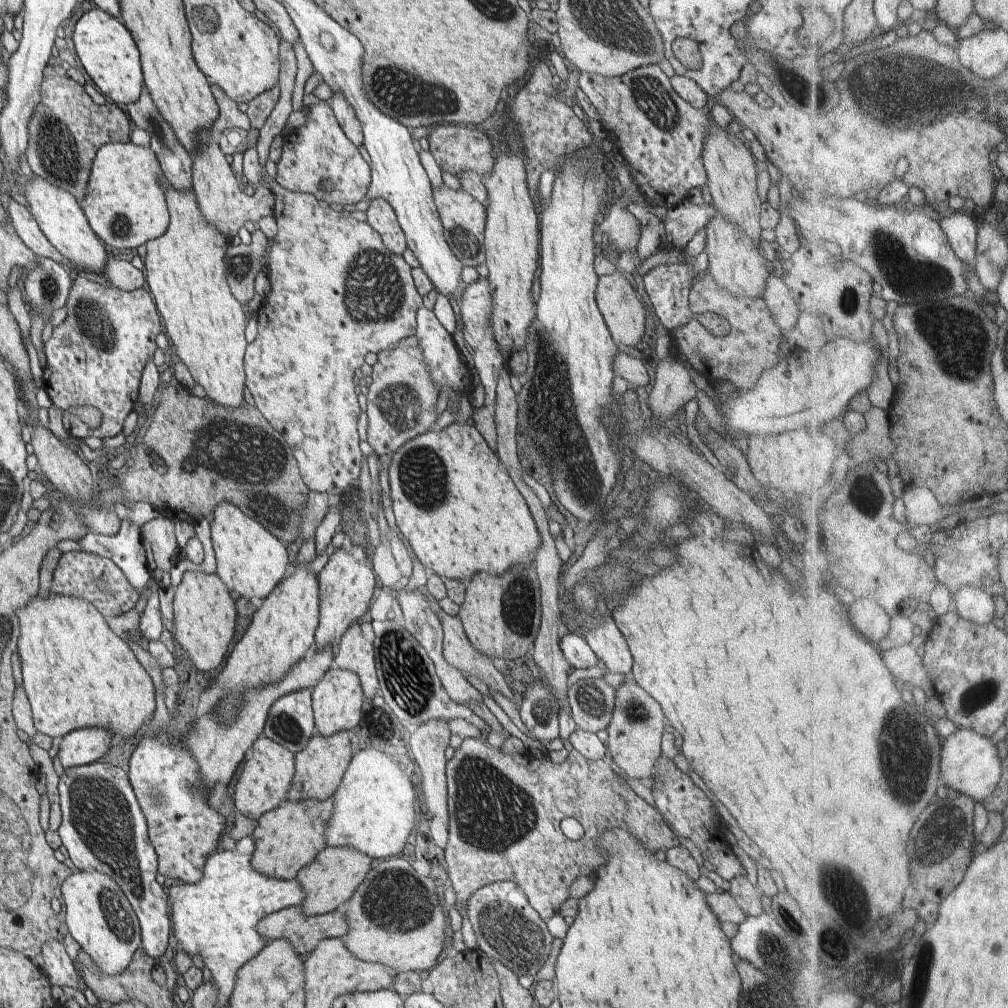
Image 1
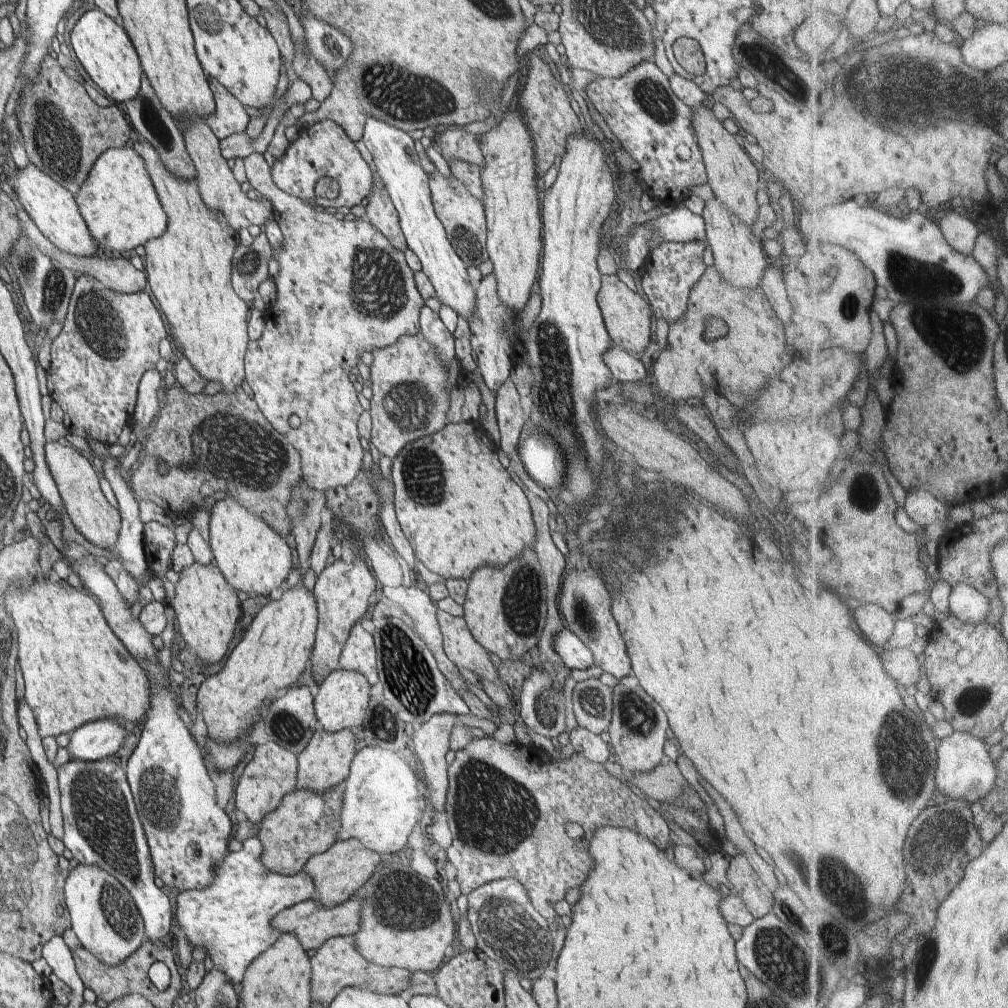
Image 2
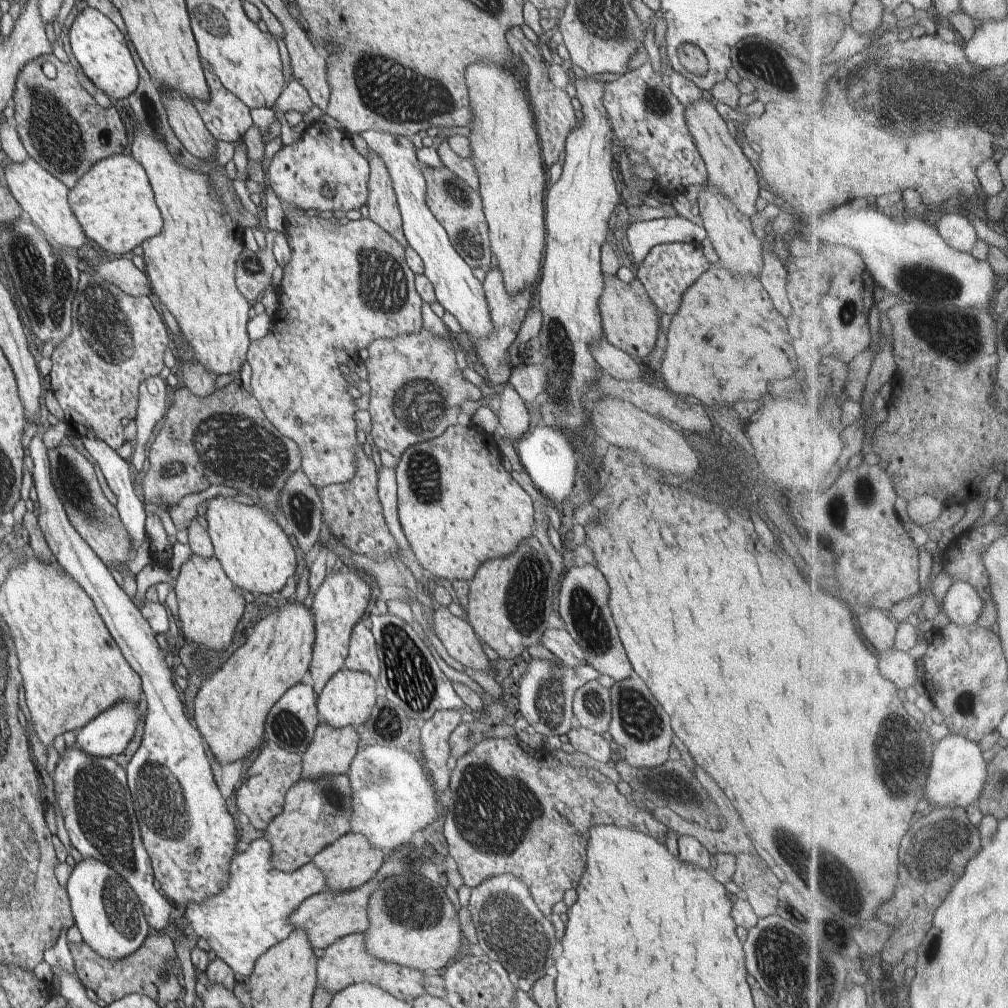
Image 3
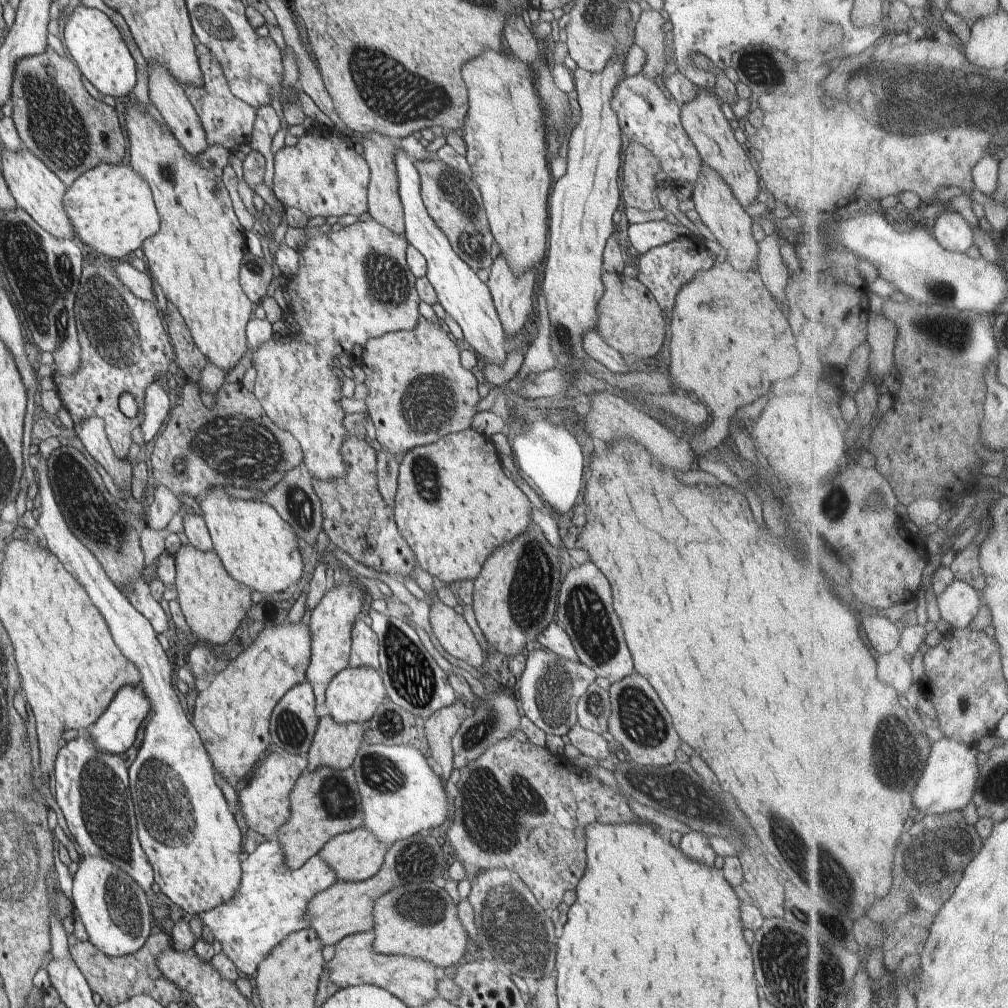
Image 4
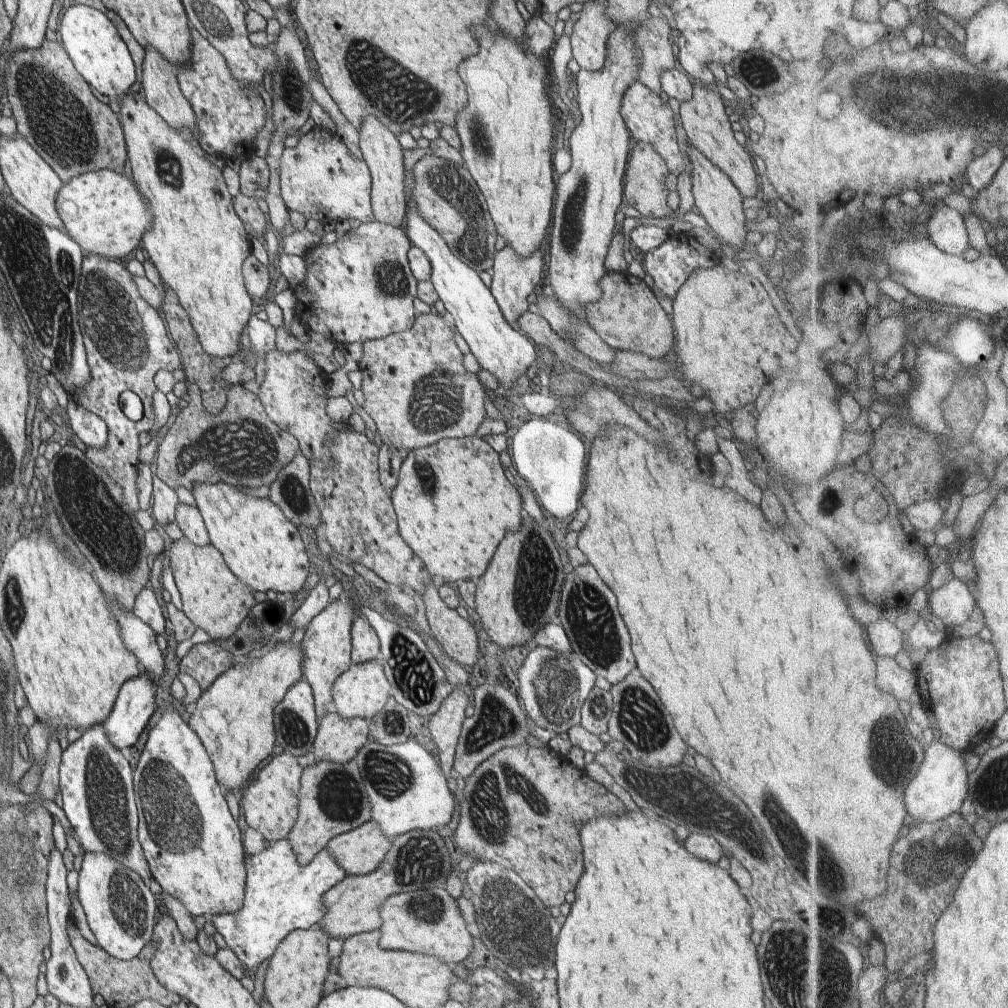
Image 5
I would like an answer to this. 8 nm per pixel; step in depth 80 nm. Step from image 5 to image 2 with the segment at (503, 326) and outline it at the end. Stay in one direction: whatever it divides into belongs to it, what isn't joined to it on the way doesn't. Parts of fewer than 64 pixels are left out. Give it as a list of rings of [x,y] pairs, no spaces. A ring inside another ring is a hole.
[[[368,117],[361,138],[372,154],[374,178],[383,182],[399,214],[399,223],[407,240],[407,248],[417,254],[422,272],[435,288],[435,296],[468,322],[477,309],[475,283],[470,280],[466,263],[458,256],[447,238],[444,223],[437,217],[431,201],[429,174],[422,169],[414,147],[414,139],[403,130],[377,118]]]

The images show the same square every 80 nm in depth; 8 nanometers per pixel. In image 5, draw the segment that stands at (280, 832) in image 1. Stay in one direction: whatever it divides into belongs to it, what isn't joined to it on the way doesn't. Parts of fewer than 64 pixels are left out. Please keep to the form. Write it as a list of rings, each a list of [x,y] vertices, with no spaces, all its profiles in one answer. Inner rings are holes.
[[[322,760],[302,772],[298,790],[298,820],[286,840],[290,842],[298,864],[306,866],[332,838],[363,826],[371,821],[370,816],[370,800],[355,760],[342,765]]]

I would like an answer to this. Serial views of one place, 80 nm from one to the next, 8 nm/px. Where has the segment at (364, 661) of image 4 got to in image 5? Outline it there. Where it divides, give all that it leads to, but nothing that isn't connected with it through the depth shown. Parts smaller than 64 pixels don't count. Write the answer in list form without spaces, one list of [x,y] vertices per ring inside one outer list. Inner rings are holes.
[[[355,616],[351,626],[351,662],[364,664],[378,660],[380,650],[380,640],[374,628],[363,617]]]

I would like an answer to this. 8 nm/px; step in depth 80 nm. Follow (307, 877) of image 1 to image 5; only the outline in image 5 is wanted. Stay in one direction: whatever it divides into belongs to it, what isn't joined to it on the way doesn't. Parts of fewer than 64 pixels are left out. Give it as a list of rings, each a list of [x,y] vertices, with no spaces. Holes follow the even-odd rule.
[[[366,822],[363,826],[332,838],[326,850],[332,854],[338,866],[347,876],[372,874],[390,851],[393,842],[382,836],[376,822]]]

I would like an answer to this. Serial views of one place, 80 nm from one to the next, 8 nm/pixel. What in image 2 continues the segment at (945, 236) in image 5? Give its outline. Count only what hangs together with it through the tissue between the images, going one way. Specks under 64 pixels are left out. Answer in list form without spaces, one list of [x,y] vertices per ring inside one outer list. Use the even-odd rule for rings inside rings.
[[[951,211],[946,214],[940,225],[954,248],[967,255],[975,253],[982,230],[972,220],[958,212]]]

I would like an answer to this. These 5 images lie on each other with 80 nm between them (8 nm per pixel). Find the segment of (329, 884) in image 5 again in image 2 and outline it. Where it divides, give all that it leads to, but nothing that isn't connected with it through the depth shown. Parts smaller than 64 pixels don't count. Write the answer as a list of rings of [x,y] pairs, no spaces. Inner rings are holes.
[[[258,837],[249,838],[242,844],[241,850],[230,852],[223,858],[208,888],[179,893],[176,908],[179,925],[192,947],[204,946],[214,967],[219,968],[228,982],[236,987],[243,980],[250,963],[282,935],[273,927],[273,918],[317,894],[313,878],[304,869],[293,875],[268,870],[261,861],[263,844]]]

